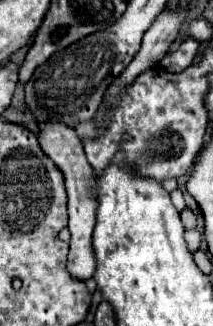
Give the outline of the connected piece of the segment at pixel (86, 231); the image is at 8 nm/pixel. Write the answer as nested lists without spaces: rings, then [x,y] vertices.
[[[41,123],[39,125],[39,145],[45,151],[45,155],[49,155],[55,165],[63,171],[65,175],[65,185],[67,185],[67,195],[69,195],[69,231],[71,231],[71,249],[69,249],[69,261],[67,261],[67,269],[73,277],[85,281],[89,277],[93,277],[95,273],[95,253],[93,253],[93,245],[91,245],[91,237],[93,237],[93,229],[97,223],[97,197],[95,197],[95,173],[91,169],[91,165],[87,163],[83,145],[75,133],[73,127],[63,125],[63,123]]]

